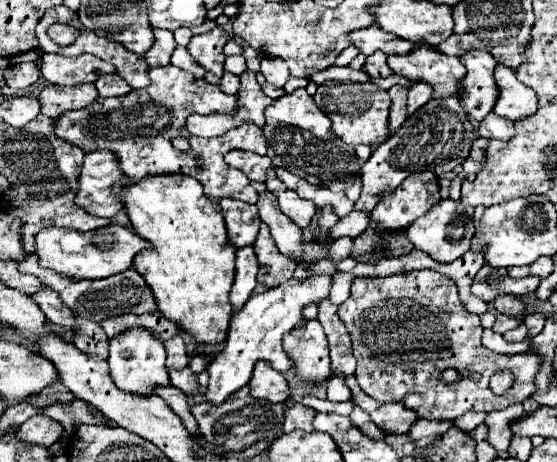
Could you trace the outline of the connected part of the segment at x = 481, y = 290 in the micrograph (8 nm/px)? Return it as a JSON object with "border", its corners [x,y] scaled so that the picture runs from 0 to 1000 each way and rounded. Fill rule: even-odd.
{"border":[[[871,571],[849,602],[846,632],[871,654],[885,654],[892,641],[903,641],[903,636],[925,636],[925,641],[957,636],[968,610],[971,606],[961,597],[925,606],[910,593],[907,580],[882,580],[878,571]]]}

